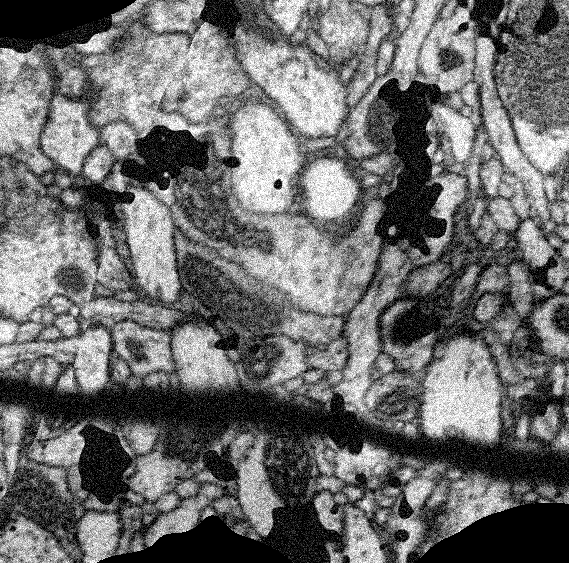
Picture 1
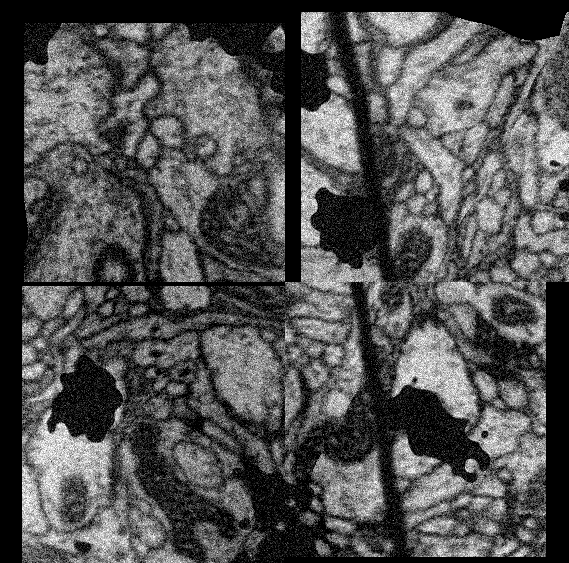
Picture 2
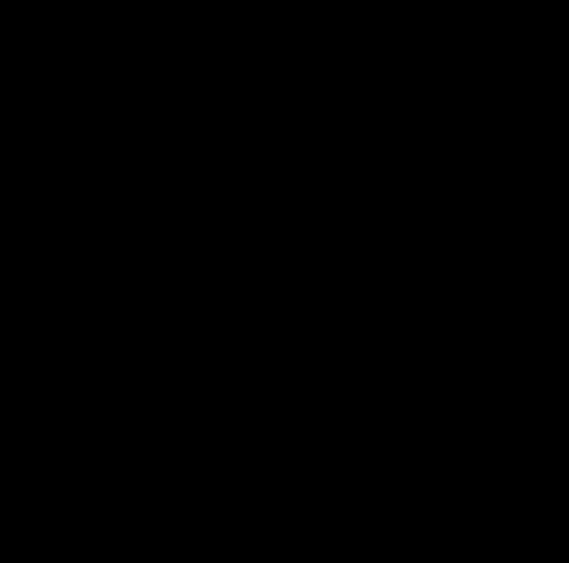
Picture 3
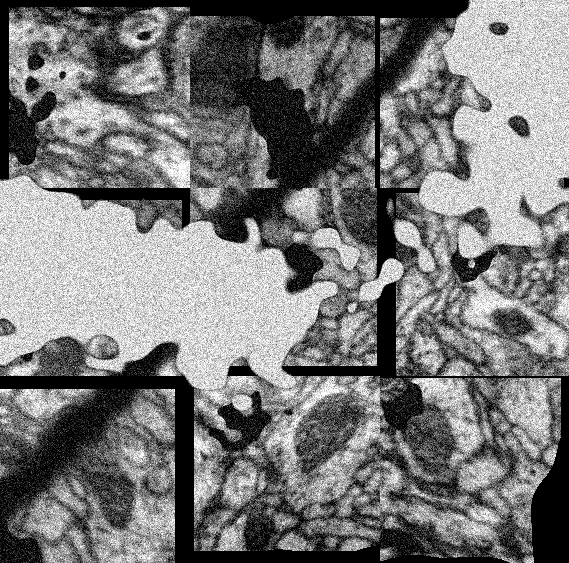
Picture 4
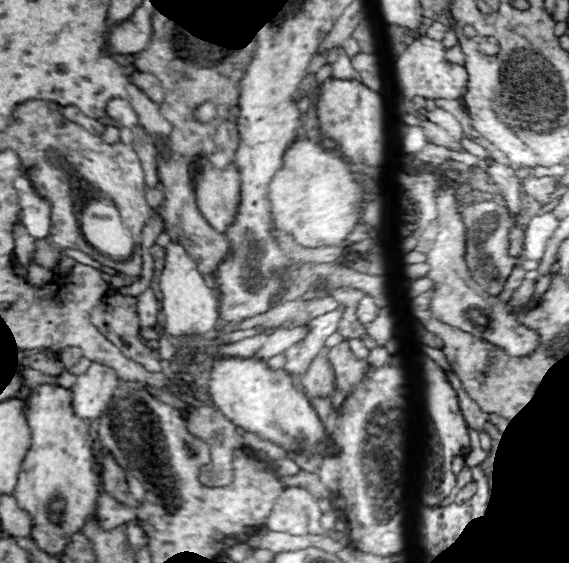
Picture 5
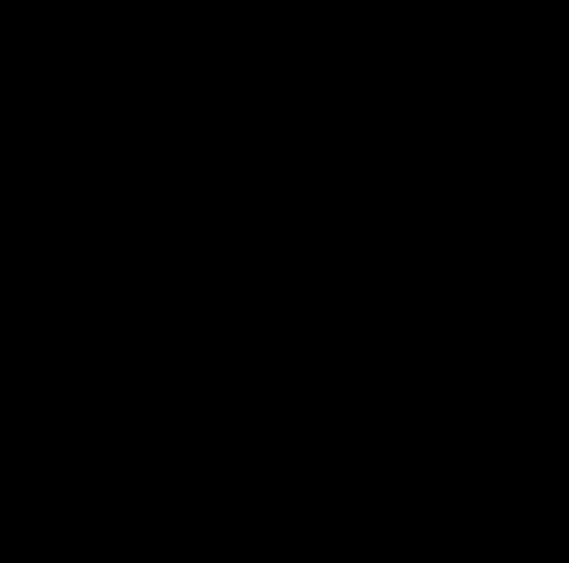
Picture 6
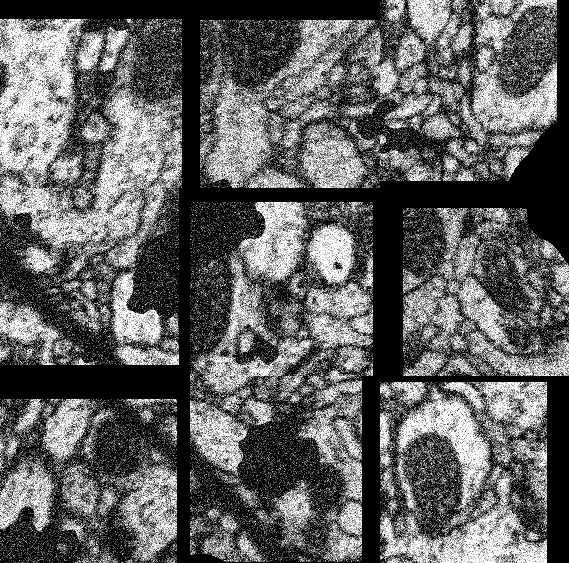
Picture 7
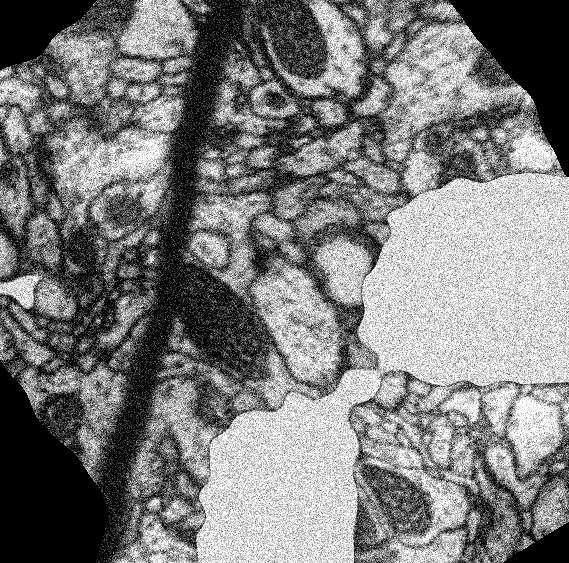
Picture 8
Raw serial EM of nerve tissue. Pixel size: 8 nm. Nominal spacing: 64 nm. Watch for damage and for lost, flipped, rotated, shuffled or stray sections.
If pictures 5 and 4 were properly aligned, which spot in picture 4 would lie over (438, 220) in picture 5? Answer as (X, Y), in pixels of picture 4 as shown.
(444, 229)

